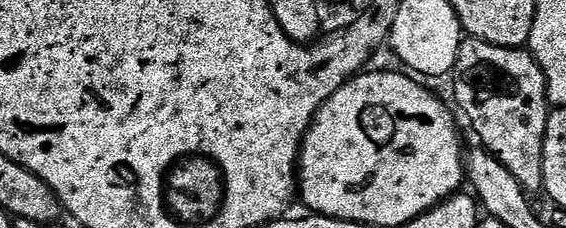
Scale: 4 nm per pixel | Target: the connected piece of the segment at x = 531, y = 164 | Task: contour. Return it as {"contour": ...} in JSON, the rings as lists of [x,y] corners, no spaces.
{"contour":[[[468,36],[461,41],[458,48],[458,60],[455,70],[450,75],[450,81],[452,94],[460,105],[459,113],[468,117],[473,132],[480,137],[479,145],[490,151],[503,166],[510,168],[514,180],[518,180],[525,192],[532,196],[536,193],[539,195],[544,188],[542,160],[550,103],[548,83],[544,80],[542,68],[536,63],[536,57],[524,48],[499,46]]]}

